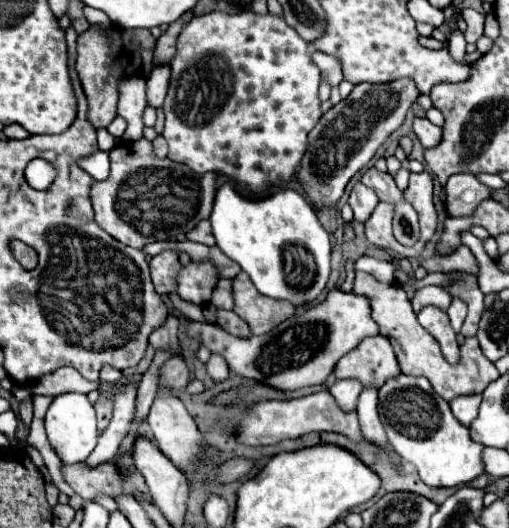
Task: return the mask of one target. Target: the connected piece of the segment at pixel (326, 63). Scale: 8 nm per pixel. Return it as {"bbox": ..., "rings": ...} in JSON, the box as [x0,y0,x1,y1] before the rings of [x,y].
{"bbox":[313,51,343,87],"rings":[[[317,51],[317,53],[313,53],[313,61],[321,69],[321,79],[325,83],[329,83],[331,87],[341,83],[343,73],[341,73],[341,65],[339,65],[339,61],[335,61],[335,57],[329,57],[329,55]]]}

